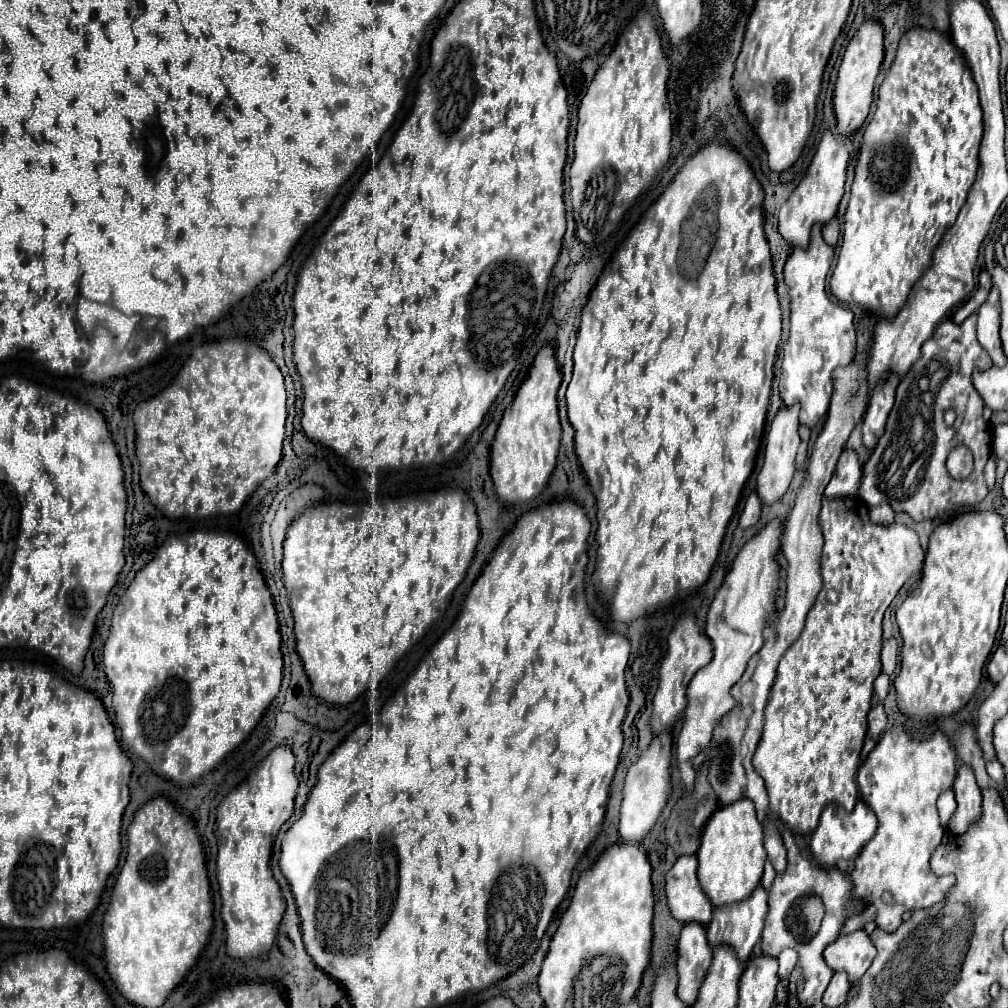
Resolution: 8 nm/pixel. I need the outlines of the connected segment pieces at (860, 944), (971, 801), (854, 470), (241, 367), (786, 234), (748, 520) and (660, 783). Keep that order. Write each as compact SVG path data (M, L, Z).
M864 929L838 937L824 949L824 959L832 971L846 971L850 983L856 983L872 965L876 949Z
M960 767L956 781L954 781L954 793L956 793L956 813L950 819L950 833L952 835L964 835L970 831L974 823L978 823L982 817L982 795L974 781L974 773L970 769Z
M842 451L840 459L836 463L836 469L834 469L834 479L824 489L824 497L828 497L828 499L854 497L860 477L862 477L862 465L860 465L856 453Z
M244 337L200 345L184 361L176 379L134 411L140 485L166 517L206 517L236 513L282 459L288 393L280 367L266 349Z
M830 129L822 133L822 139L816 147L816 153L806 169L804 179L798 183L798 187L792 191L788 201L780 209L778 217L778 233L784 237L786 243L804 247L810 241L810 229L814 223L826 223L830 221L836 211L838 203L844 195L844 181L846 181L846 167L848 167L848 151L846 147L834 137Z
M752 491L752 493L748 495L748 499L746 499L746 503L744 503L744 509L742 509L738 527L740 527L740 529L752 527L752 525L758 521L758 517L760 517L760 509L762 509L762 503L760 503L756 491Z
M670 731L654 735L650 745L642 751L638 761L630 765L626 783L624 783L624 801L620 811L620 839L628 843L640 841L656 823L660 811L666 805L666 797L670 793L670 759L672 759L672 737Z

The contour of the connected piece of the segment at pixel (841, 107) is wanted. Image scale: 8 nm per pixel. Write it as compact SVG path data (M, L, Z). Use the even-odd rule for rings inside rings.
M866 19L844 51L844 57L842 57L842 63L838 69L836 89L834 89L834 113L838 117L838 129L842 133L854 133L864 123L864 119L870 111L874 81L878 77L882 57L884 57L884 37L882 35L884 35L882 25L876 19Z

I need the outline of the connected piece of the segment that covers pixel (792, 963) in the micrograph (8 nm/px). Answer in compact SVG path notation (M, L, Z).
M784 949L784 951L778 955L778 963L780 963L778 977L780 977L780 981L786 981L786 979L792 975L792 971L794 971L794 967L796 967L796 963L798 963L798 953L796 953L794 949Z

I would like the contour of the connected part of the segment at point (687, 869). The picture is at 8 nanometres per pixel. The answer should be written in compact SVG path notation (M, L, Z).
M682 855L674 863L674 867L666 875L666 897L670 897L670 911L674 919L682 923L700 923L708 925L712 919L712 903L704 895L698 879L696 879L696 857L694 855Z

